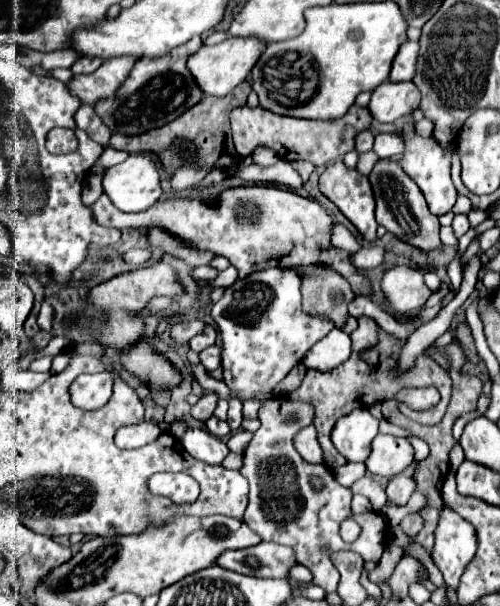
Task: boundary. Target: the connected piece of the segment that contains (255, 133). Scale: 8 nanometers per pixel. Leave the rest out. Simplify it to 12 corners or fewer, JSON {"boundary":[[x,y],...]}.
{"boundary":[[261,106],[231,112],[239,156],[265,144],[323,166],[351,152],[373,116],[301,120]]}

